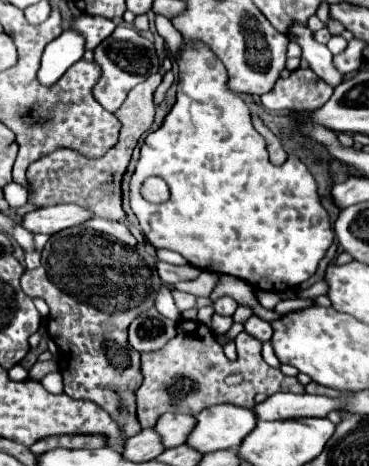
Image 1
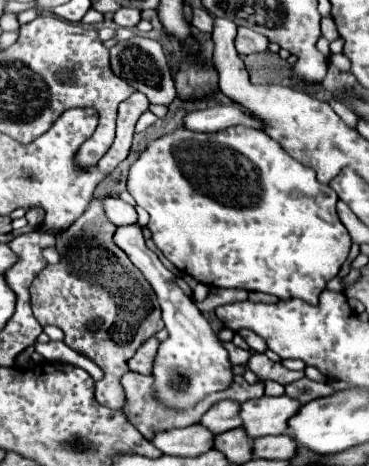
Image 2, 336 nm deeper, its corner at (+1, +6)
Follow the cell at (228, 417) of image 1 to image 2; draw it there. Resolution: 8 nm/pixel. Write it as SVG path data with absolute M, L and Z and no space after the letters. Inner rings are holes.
M288 395L280 397L260 397L242 403L240 417L244 419L244 429L248 437L266 437L266 435L282 435L288 429L288 419L298 413L302 403Z

